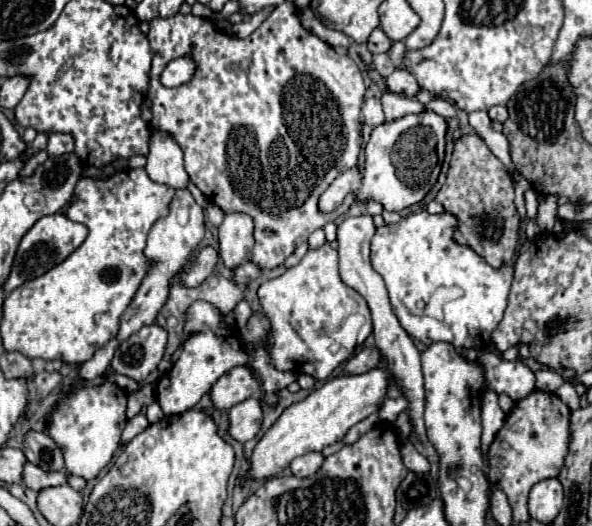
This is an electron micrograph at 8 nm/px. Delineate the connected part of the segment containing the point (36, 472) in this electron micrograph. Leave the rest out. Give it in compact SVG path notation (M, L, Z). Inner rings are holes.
M27 463L25 465L25 473L23 473L23 481L29 489L41 491L45 487L53 487L53 485L63 485L67 483L67 473L65 471L43 471L41 467Z

